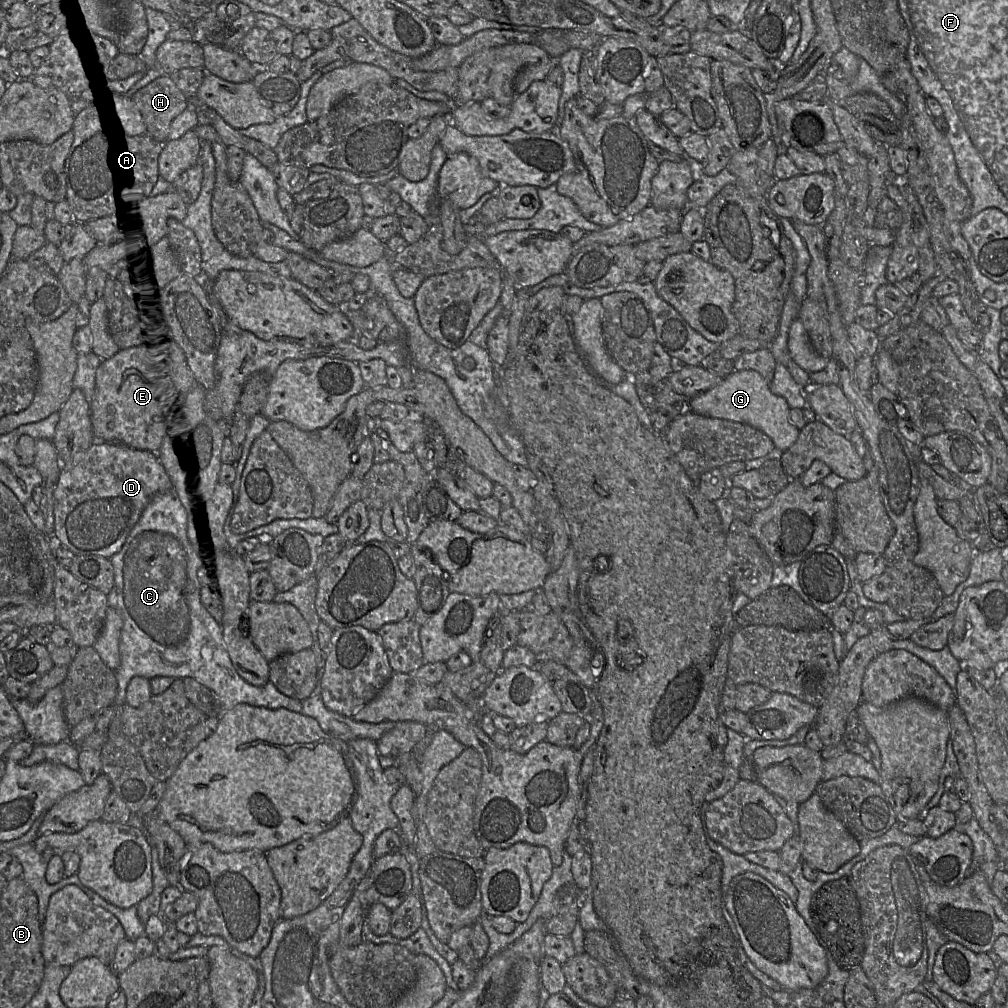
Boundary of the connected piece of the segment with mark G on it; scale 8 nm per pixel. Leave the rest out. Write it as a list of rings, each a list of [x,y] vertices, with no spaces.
[[[734,370],[715,387],[689,399],[688,407],[702,416],[750,425],[770,437],[776,448],[785,451],[797,440],[799,429],[790,420],[790,407],[785,398],[774,395],[768,384],[754,370]]]

